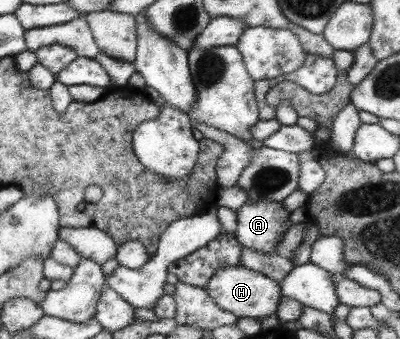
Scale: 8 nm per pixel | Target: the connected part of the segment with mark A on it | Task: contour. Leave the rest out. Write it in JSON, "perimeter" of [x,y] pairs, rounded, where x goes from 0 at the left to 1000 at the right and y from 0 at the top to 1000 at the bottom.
{"perimeter":[[[615,596],[590,619],[590,711],[650,746],[685,746],[685,723],[715,687],[725,619],[705,596]]]}

